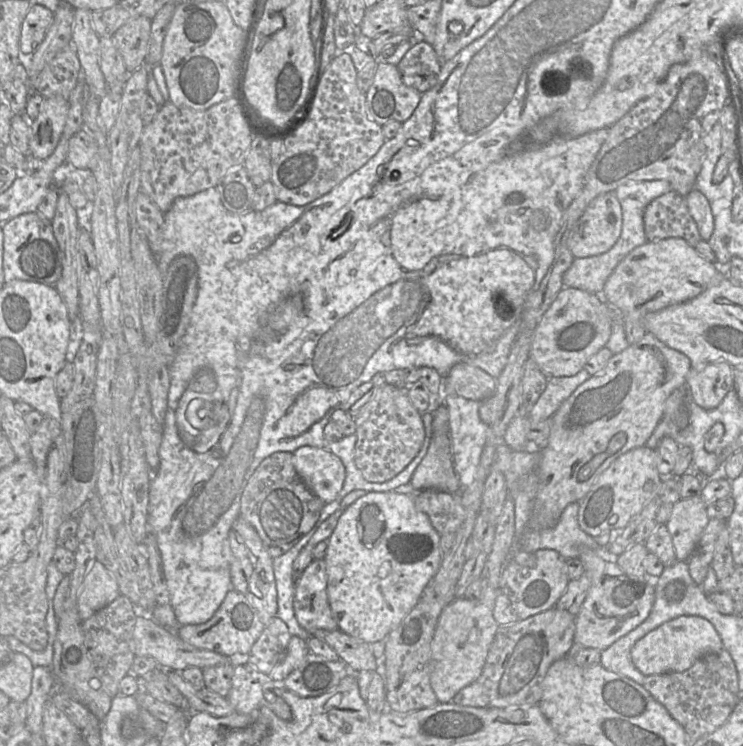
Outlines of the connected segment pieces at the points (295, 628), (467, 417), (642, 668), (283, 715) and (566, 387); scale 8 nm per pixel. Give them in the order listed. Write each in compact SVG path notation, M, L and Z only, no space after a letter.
M315 525L303 539L300 539L285 554L273 558L273 570L277 589L276 616L286 623L291 635L298 636L306 642L311 635L300 626L293 608L295 580L292 574L292 567L294 560L307 545L317 528Z
M446 393L444 405L448 410L449 437L452 447L454 470L459 478L460 491L468 488L476 479L482 450L489 439L489 426L484 424L478 413L480 402L465 399L454 393Z
M681 616L672 619L652 630L631 649L634 666L644 675L683 672L706 654L725 650L714 626L705 618Z
M236 660L232 686L226 696L235 711L249 714L261 707L269 708L278 718L289 721L292 718L290 706L279 696L275 689L279 683L269 674L262 673L248 663Z
M583 368L573 376L548 377L545 390L536 403L527 411L528 418L541 421L552 417L563 401L590 377L590 374Z

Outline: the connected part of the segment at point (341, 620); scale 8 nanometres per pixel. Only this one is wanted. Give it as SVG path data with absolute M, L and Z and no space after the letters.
M368 492L349 505L338 520L337 526L327 540L327 549L324 556L327 574L327 595L332 614L337 622L338 629L343 633L359 638L367 643L385 641L389 633L396 628L401 621L419 602L425 588L437 573L443 554L440 549L441 535L432 526L429 517L415 507L414 497L409 493Z

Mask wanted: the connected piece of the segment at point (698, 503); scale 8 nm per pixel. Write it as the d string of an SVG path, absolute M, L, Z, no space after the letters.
M700 495L681 499L675 504L665 526L671 534L677 561L687 561L696 549L710 520L706 508Z

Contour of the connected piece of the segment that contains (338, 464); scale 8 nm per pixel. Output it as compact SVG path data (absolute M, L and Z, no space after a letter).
M302 446L293 452L293 463L310 490L325 503L335 500L345 480L345 467L339 457L322 448Z

